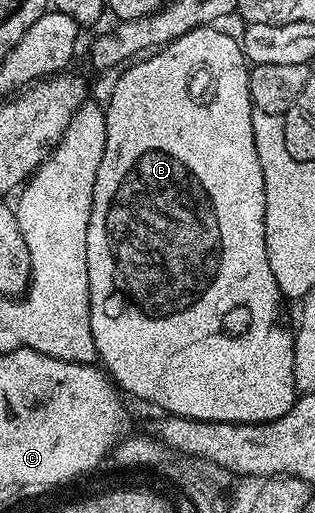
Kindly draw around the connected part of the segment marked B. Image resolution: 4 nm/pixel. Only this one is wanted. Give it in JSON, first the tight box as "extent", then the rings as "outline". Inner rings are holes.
{"extent":[86,26,298,424],"outline":[[[216,26],[195,28],[186,34],[182,34],[178,39],[171,40],[163,48],[129,63],[119,73],[121,76],[117,78],[116,85],[112,88],[112,97],[108,100],[108,113],[104,116],[104,133],[102,133],[104,153],[102,154],[102,162],[98,166],[98,178],[94,178],[90,226],[87,230],[86,264],[90,274],[90,328],[94,330],[94,344],[99,363],[104,371],[116,381],[116,387],[120,389],[121,393],[127,394],[129,397],[131,397],[130,395],[137,396],[138,399],[145,400],[148,404],[157,404],[158,407],[164,408],[160,410],[174,416],[185,416],[195,420],[230,422],[231,424],[262,424],[265,420],[276,420],[282,414],[286,414],[292,409],[292,404],[296,401],[298,389],[294,382],[294,336],[290,328],[287,328],[280,321],[280,303],[282,303],[280,287],[274,278],[274,270],[270,270],[270,258],[266,254],[266,234],[264,233],[262,219],[262,177],[258,154],[254,150],[252,141],[252,114],[254,109],[252,107],[252,95],[248,89],[250,65],[244,59],[241,41],[237,37],[235,40],[228,32],[219,32],[218,29],[219,27]]]}

